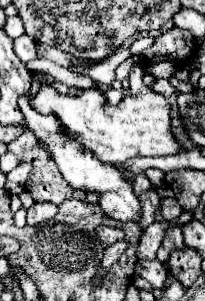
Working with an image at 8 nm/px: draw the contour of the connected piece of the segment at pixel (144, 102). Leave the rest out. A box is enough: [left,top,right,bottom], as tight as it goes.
[30,55,180,165]

